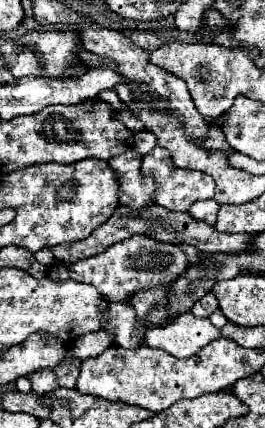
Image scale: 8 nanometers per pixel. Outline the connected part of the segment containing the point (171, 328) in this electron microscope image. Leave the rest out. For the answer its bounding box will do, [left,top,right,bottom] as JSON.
[146,313,220,359]

